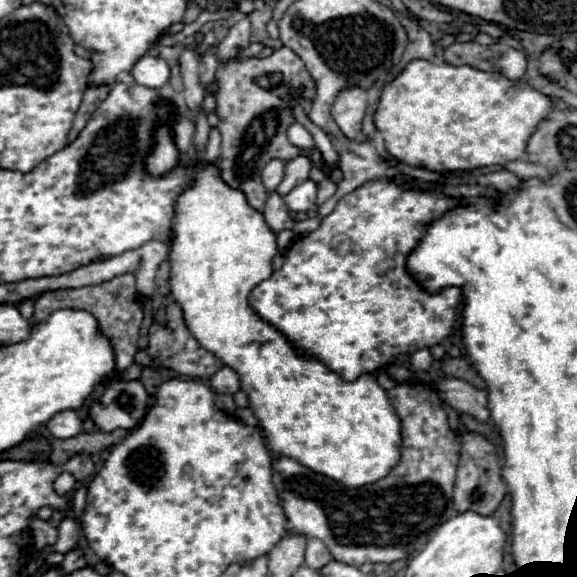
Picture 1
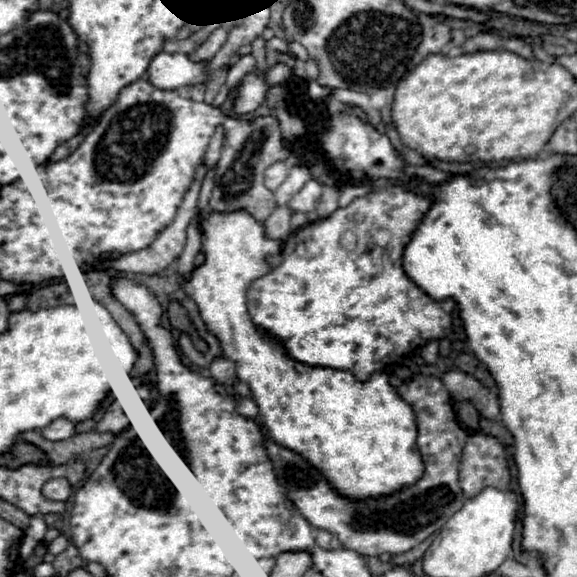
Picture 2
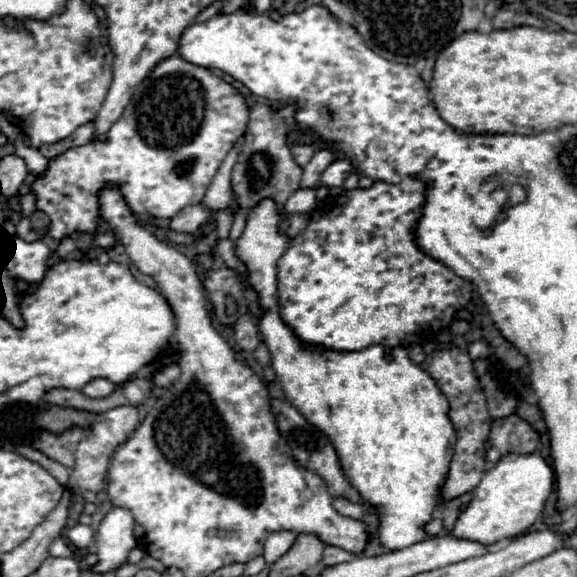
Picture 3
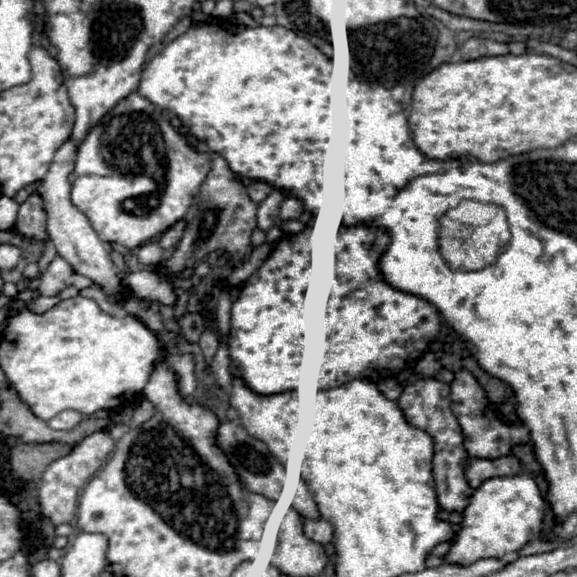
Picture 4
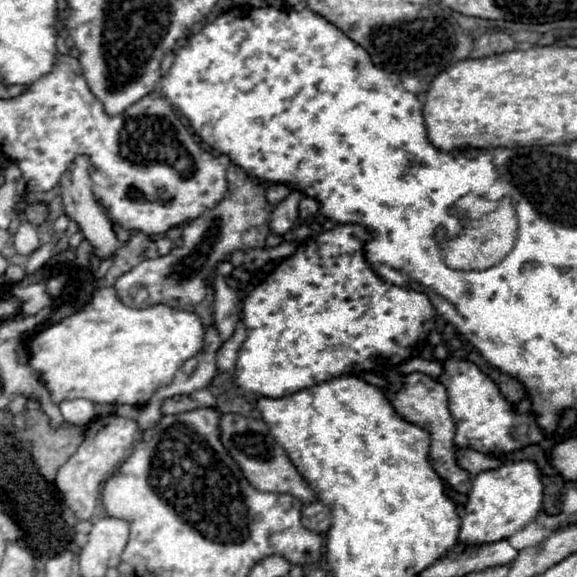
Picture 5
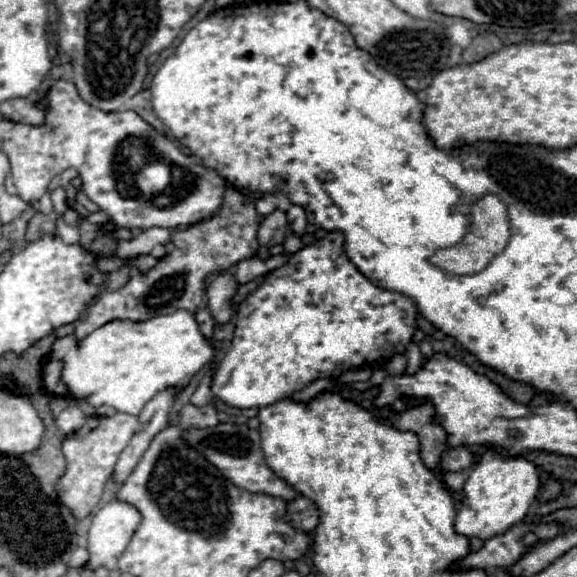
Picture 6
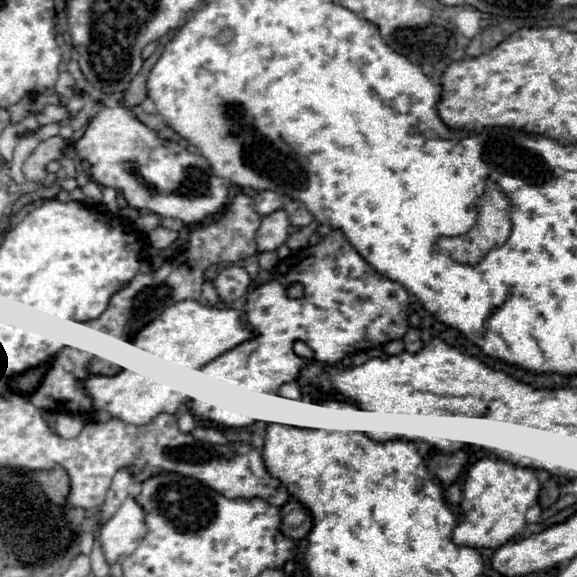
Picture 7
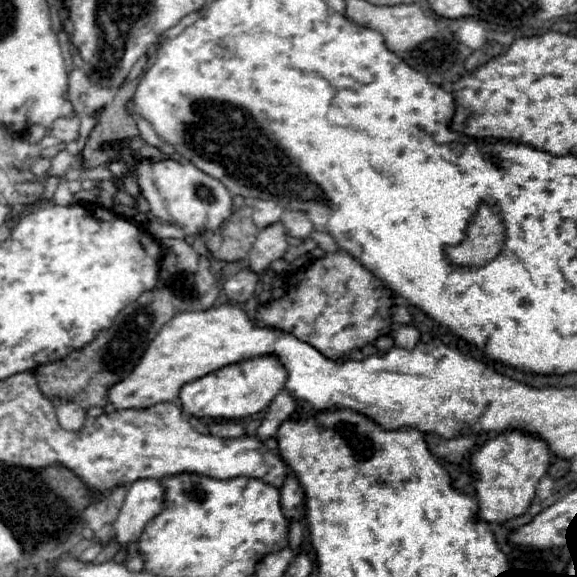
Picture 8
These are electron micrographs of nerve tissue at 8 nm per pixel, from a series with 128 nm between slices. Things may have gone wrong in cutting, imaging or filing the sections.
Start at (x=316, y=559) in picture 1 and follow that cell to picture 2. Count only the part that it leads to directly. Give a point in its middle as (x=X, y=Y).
(x=326, y=540)

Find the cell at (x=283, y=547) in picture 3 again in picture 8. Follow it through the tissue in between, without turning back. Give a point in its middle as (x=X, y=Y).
(x=272, y=568)

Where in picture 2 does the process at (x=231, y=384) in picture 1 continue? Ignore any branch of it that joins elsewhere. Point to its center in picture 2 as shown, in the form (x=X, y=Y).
(x=223, y=371)

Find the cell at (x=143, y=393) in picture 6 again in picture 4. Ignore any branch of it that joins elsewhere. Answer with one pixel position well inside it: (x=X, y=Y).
(x=75, y=357)

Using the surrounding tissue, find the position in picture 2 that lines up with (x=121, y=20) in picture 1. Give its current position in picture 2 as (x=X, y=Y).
(x=131, y=14)

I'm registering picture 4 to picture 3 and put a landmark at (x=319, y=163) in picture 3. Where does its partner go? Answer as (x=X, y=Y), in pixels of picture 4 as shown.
(x=276, y=194)

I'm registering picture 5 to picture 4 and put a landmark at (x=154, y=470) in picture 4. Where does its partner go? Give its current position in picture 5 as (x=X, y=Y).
(x=169, y=464)

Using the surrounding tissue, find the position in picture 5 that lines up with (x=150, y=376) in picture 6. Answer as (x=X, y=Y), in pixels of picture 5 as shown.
(x=159, y=369)

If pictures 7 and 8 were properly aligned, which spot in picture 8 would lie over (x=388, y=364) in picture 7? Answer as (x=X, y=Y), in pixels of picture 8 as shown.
(x=386, y=370)

